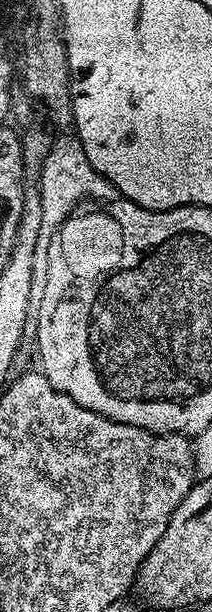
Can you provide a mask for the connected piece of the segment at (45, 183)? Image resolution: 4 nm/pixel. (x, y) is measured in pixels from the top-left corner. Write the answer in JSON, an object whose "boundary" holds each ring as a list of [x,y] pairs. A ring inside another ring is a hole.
{"boundary":[[[61,135],[52,142],[49,154],[41,168],[39,184],[41,187],[41,202],[43,203],[43,223],[39,231],[39,243],[35,243],[35,260],[31,267],[31,299],[34,303],[41,300],[43,287],[47,283],[47,251],[53,238],[53,232],[78,208],[77,201],[84,197],[98,197],[98,202],[112,203],[118,200],[119,194],[111,182],[87,159],[81,142],[73,135]],[[69,136],[69,137],[65,137]]]}

